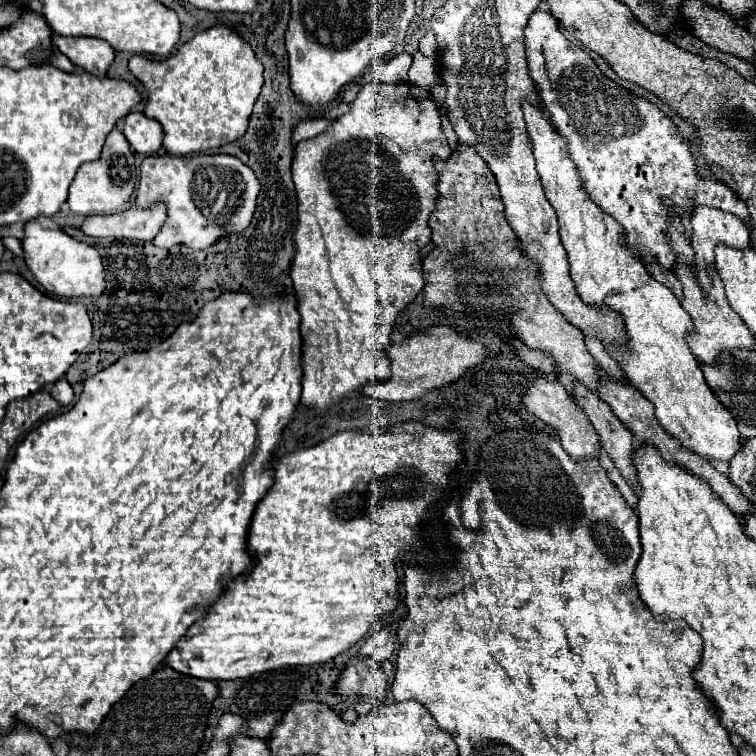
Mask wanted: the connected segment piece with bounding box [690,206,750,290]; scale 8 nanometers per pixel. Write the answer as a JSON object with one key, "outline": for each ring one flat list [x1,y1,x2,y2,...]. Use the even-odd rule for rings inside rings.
{"outline":[[696,206,690,216,692,238,690,244,694,248,694,262,698,266,696,278,704,290,710,288,710,278,706,274,706,266,714,262,714,248,718,242,730,248,748,248,750,234,744,222,724,210,712,206]]}

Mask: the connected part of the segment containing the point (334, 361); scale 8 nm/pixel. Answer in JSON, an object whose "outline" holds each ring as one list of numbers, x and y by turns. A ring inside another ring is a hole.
{"outline":[[410,82,366,84,350,110,338,116,322,134,296,144,292,180,298,196,298,224,290,278,302,330,302,404,328,410,350,392,370,382,390,378,386,348,396,316,410,304,426,280,420,266,420,246,430,242,428,216,438,196,438,172,432,156,448,158,450,146,440,126,432,94]]}

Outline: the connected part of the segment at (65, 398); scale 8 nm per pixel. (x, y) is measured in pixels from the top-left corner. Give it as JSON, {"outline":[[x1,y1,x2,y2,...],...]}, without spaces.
{"outline":[[60,378,60,380,50,388,50,394,52,394,62,406,68,406,68,404,74,400,74,390,72,390,72,386,68,384,66,378]]}

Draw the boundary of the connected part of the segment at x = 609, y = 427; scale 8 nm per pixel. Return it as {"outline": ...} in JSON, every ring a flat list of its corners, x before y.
{"outline":[[580,382,574,384,574,400,582,408,582,412,588,416,590,424,596,428,602,448,608,452,608,456,614,460,616,468,622,472,624,480,634,488,634,492,640,492,640,486,636,482,636,470,632,466,632,434,630,430,614,416,608,404,604,404,592,390,584,388]]}

